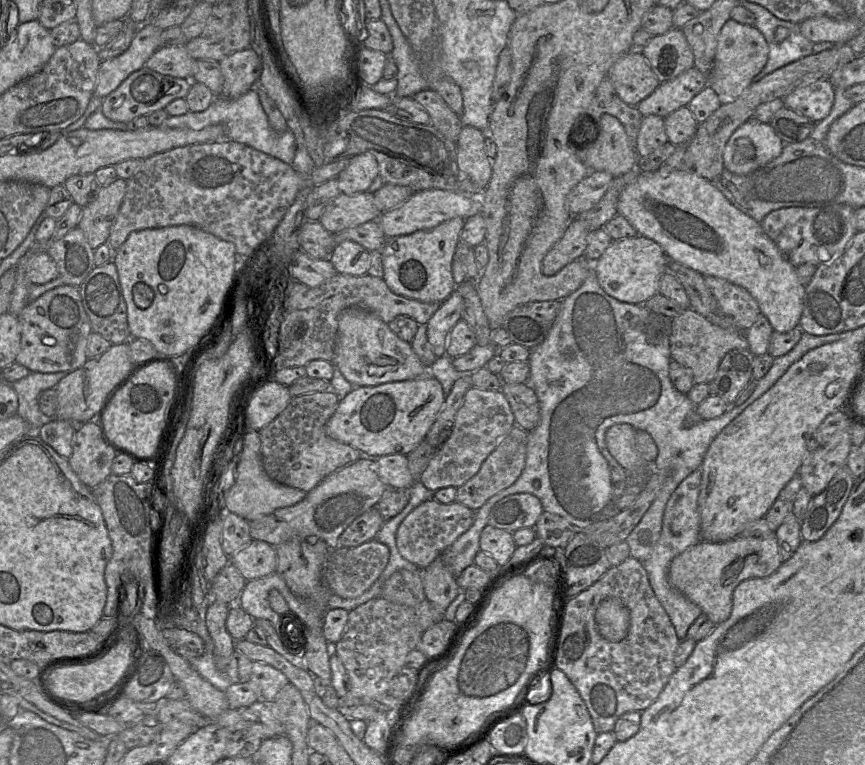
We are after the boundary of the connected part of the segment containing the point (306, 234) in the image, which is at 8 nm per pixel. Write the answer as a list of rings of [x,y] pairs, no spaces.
[[[305,220],[297,230],[299,246],[311,257],[329,260],[335,248],[333,234],[319,221]]]

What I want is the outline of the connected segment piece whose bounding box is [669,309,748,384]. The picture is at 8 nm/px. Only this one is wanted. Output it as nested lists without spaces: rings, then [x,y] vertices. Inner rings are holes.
[[[692,309],[672,318],[669,338],[671,360],[690,369],[694,384],[709,384],[716,376],[722,358],[731,350],[748,349],[745,333],[723,329],[706,320]]]

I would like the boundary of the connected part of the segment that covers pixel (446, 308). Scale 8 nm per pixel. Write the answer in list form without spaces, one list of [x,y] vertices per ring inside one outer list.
[[[454,290],[427,322],[427,339],[436,358],[446,353],[446,340],[455,324],[462,319],[462,309],[463,298]]]

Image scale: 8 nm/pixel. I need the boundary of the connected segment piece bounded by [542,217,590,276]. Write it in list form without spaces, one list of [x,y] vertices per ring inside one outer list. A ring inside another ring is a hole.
[[[573,217],[562,238],[545,255],[542,261],[543,274],[553,276],[567,264],[584,256],[589,233],[583,222]]]

